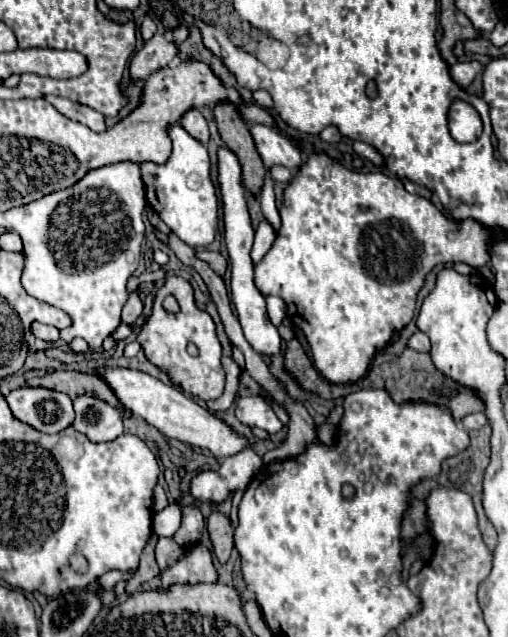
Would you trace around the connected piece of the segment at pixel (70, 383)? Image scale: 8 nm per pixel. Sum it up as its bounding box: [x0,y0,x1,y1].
[25,370,121,406]

